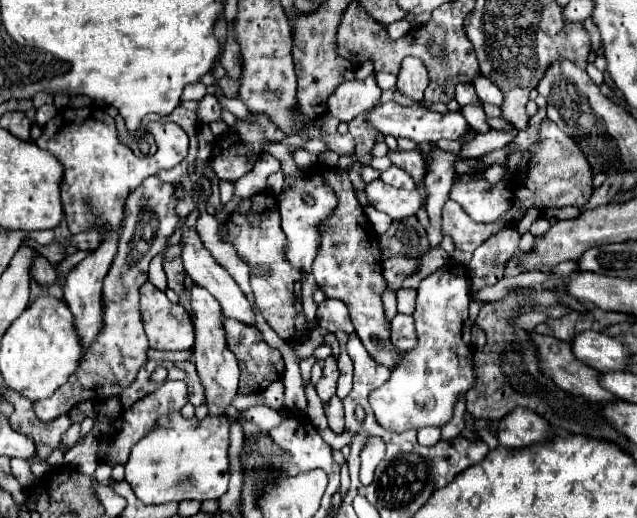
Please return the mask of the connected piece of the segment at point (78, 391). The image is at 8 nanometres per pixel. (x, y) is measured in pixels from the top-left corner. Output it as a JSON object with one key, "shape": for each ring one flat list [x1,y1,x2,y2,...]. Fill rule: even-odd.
{"shape":[[149,176,143,184,129,192,123,206,123,220,119,226,119,248,113,258,111,270,103,282,103,330,93,346,83,356,77,372,73,372,67,384,59,386,55,394,47,400,33,404,33,410,39,420,51,422,61,414,67,414,75,404,83,400,103,402,109,396,119,396,125,386,135,380,137,370,147,362,149,344,141,328,139,312,139,286,147,282,147,270,153,256,165,250,173,230,177,228,179,214,175,210,177,196,175,186,163,182,157,176]]}

